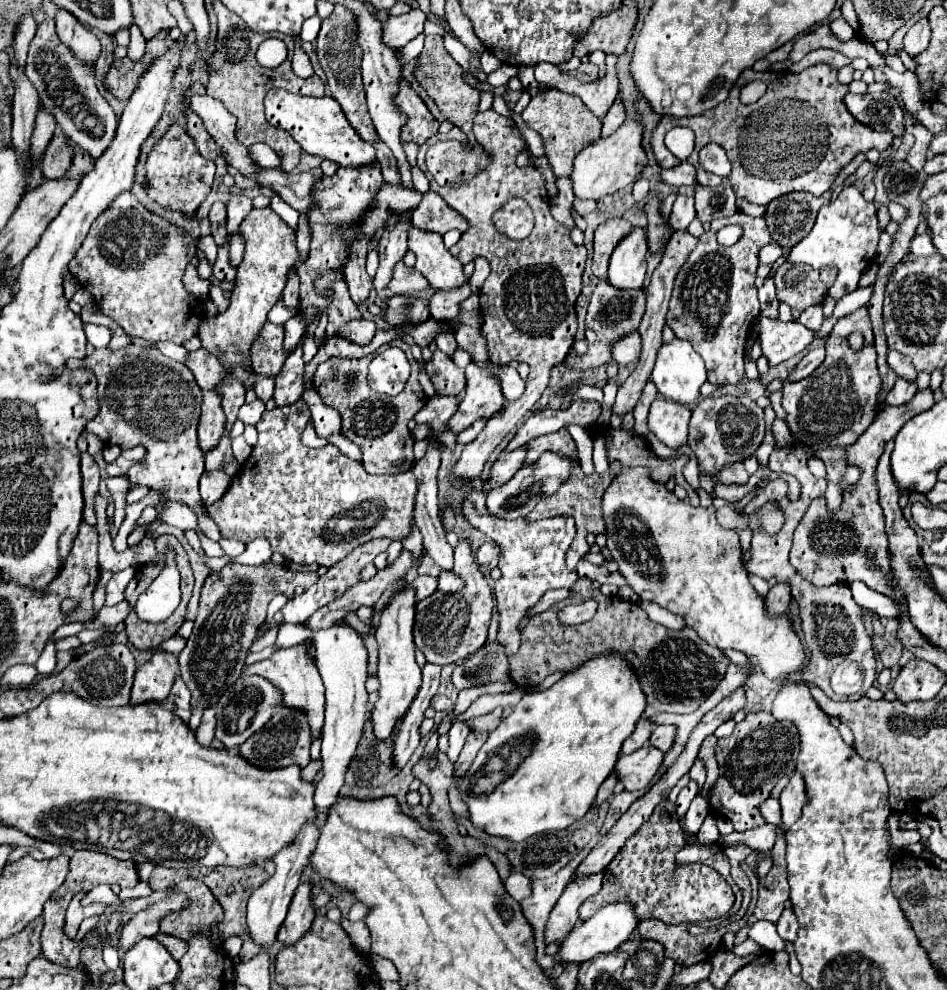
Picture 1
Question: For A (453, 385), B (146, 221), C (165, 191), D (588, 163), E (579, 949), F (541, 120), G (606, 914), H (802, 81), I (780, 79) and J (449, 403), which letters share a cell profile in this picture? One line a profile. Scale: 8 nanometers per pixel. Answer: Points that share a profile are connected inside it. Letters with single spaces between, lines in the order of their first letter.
A
B
C
D
E G
F
H I
J

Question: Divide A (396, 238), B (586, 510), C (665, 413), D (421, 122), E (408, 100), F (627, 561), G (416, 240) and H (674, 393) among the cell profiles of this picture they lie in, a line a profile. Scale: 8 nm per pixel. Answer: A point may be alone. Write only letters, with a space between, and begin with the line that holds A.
A
B
C
D E
F
G
H

